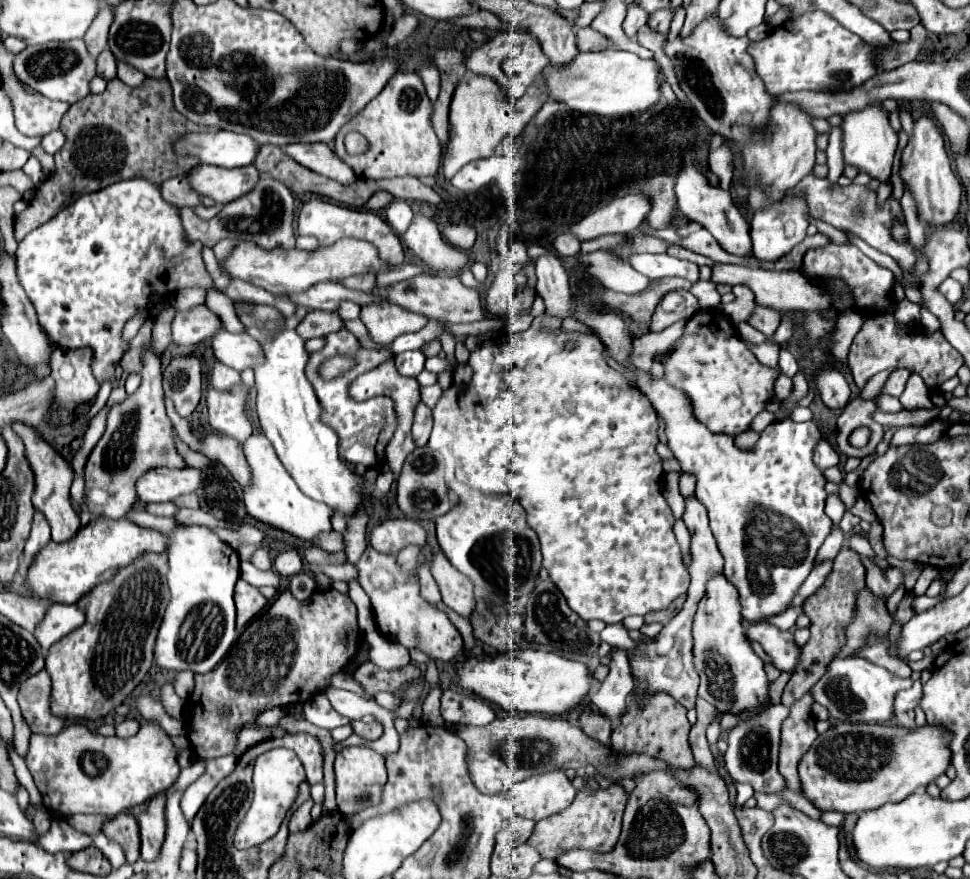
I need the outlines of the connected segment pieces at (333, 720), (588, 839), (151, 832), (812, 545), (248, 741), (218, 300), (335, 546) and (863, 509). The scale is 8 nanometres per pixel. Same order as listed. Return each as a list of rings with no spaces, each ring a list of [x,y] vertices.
[[[318,693],[312,699],[308,699],[308,703],[304,703],[304,717],[322,729],[334,729],[334,727],[350,723],[346,717],[338,715],[332,709],[332,705],[324,693]]]
[[[576,776],[572,780],[572,784],[578,790],[578,795],[574,799],[574,803],[536,823],[528,843],[534,845],[542,857],[548,859],[556,859],[560,853],[568,851],[568,849],[592,849],[592,851],[610,851],[618,837],[620,837],[620,827],[622,827],[622,813],[624,813],[624,805],[626,805],[626,791],[614,783],[608,789],[590,789],[586,791],[584,784],[586,781]]]
[[[156,793],[150,801],[146,811],[138,815],[140,825],[140,839],[142,839],[142,859],[152,861],[160,853],[164,841],[164,799],[166,793]]]
[[[580,275],[580,279],[576,279],[576,291],[572,297],[572,307],[570,307],[572,315],[570,317],[580,321],[582,325],[590,327],[596,333],[596,337],[604,343],[604,347],[610,351],[610,357],[618,365],[626,367],[628,371],[632,371],[636,375],[638,391],[650,399],[658,417],[664,421],[664,425],[666,425],[664,433],[668,437],[668,447],[672,449],[674,457],[680,461],[682,471],[696,477],[696,497],[708,511],[710,529],[718,541],[720,553],[724,555],[724,561],[726,561],[724,577],[740,593],[742,617],[748,621],[756,621],[766,615],[782,613],[788,607],[792,595],[796,593],[796,587],[800,587],[800,583],[812,571],[816,551],[820,549],[820,545],[826,541],[826,537],[832,531],[830,517],[824,513],[826,497],[828,497],[824,491],[826,479],[824,479],[822,471],[812,461],[814,445],[822,437],[820,429],[816,427],[814,421],[794,423],[790,417],[792,415],[792,411],[790,411],[788,417],[784,417],[782,421],[770,423],[762,431],[762,435],[752,451],[738,449],[730,435],[722,435],[722,433],[716,435],[716,433],[708,431],[708,427],[704,427],[704,423],[700,423],[696,419],[692,401],[688,399],[688,395],[684,391],[668,385],[668,381],[664,377],[654,379],[650,375],[650,371],[642,371],[630,363],[632,341],[634,341],[632,331],[626,327],[622,313],[608,311],[606,305],[592,303],[588,297],[584,297],[584,293],[590,293],[590,289],[592,289],[590,281],[592,279],[588,275]]]
[[[248,727],[248,729],[240,731],[240,735],[238,735],[238,751],[236,751],[236,755],[242,755],[248,747],[260,743],[260,739],[280,737],[280,735],[284,735],[284,733],[286,733],[286,731],[282,731],[282,729],[278,729],[278,727],[274,727],[274,729],[270,729],[270,731],[260,731],[260,729]]]
[[[210,289],[206,295],[206,307],[222,321],[226,331],[236,331],[236,333],[244,331],[244,325],[238,321],[236,311],[232,309],[232,301],[224,293]]]
[[[326,531],[326,533],[320,533],[316,537],[316,547],[318,549],[324,549],[328,553],[338,553],[344,549],[344,543],[342,543],[342,535],[340,533],[334,533],[334,531]]]
[[[858,497],[854,507],[852,507],[850,511],[852,511],[854,515],[857,515],[861,520],[868,521],[869,523],[872,523],[877,519],[870,502],[864,497]]]

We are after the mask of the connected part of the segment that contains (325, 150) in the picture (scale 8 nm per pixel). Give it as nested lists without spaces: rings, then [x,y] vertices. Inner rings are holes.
[[[290,143],[284,147],[284,151],[300,165],[312,169],[318,175],[330,177],[342,185],[348,185],[352,181],[356,181],[354,171],[340,159],[336,159],[336,155],[332,153],[332,149],[324,143]]]

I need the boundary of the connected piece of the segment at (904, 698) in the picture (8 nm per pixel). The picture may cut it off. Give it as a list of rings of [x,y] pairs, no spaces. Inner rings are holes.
[[[914,681],[914,685],[906,691],[898,691],[896,699],[894,699],[894,711],[910,711],[920,703],[920,695],[922,695],[922,683]]]

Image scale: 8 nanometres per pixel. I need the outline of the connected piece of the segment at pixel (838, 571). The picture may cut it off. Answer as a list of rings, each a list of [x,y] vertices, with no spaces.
[[[842,547],[840,553],[834,559],[832,571],[826,577],[824,585],[812,593],[804,605],[802,611],[810,617],[810,641],[802,647],[802,657],[800,657],[800,671],[796,671],[796,675],[790,677],[784,695],[782,695],[782,705],[790,707],[794,701],[802,699],[810,689],[812,683],[816,683],[820,671],[824,671],[824,667],[832,661],[832,657],[836,657],[840,653],[840,649],[846,645],[844,643],[844,635],[848,625],[854,621],[856,617],[856,603],[858,603],[858,595],[860,591],[866,587],[866,569],[864,563],[860,559],[860,555],[856,551],[852,551],[850,547]]]

